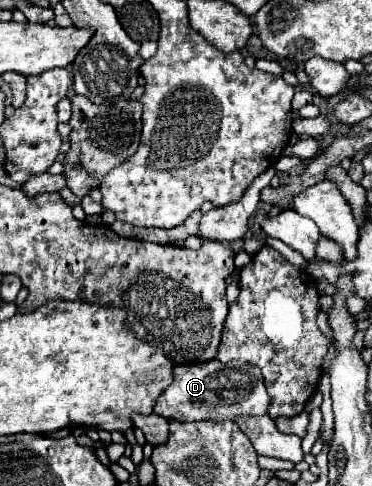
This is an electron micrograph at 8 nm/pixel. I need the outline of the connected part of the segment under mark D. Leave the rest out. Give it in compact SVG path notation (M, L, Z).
M218 360L194 364L194 366L176 366L172 372L172 384L162 390L158 402L154 404L154 414L164 418L176 418L182 422L194 420L234 420L238 414L266 414L268 394L262 382L262 374L256 366L234 360L222 364Z

